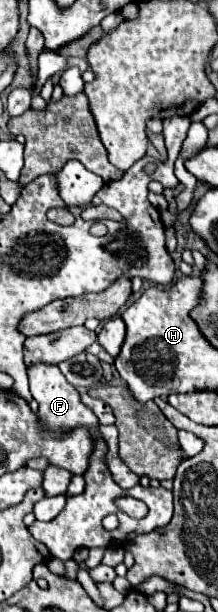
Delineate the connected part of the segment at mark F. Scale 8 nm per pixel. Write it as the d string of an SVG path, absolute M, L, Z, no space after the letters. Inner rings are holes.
M50 363L30 365L28 367L28 381L30 381L30 393L39 404L38 416L40 422L47 429L50 429L54 435L62 435L62 433L66 433L74 427L80 427L80 425L96 431L98 419L94 419L94 413L88 407L84 407L78 391L66 381L66 377L60 373L58 365L50 365Z

